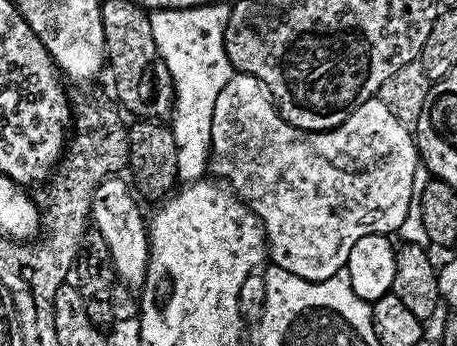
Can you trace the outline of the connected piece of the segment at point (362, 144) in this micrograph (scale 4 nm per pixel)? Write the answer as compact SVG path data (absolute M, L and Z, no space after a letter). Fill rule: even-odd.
M235 72L220 88L220 96L216 96L216 112L212 116L212 136L210 137L211 151L208 161L208 170L215 179L224 180L225 185L233 190L239 198L245 202L250 211L262 222L262 231L266 234L268 243L268 258L273 265L284 268L284 272L292 272L292 276L300 276L304 280L319 282L328 280L328 276L336 276L346 269L348 252L352 252L352 244L360 240L360 236L369 234L393 235L393 230L398 230L406 222L406 217L411 217L412 203L416 198L416 182L414 177L420 171L420 159L418 156L418 144L411 127L400 124L392 112L388 112L388 104L384 104L381 98L375 96L369 98L364 104L360 104L354 111L346 115L344 124L340 124L331 130L316 130L313 132L299 132L292 124L288 124L280 116L280 112L270 99L266 91L266 85L256 76Z

